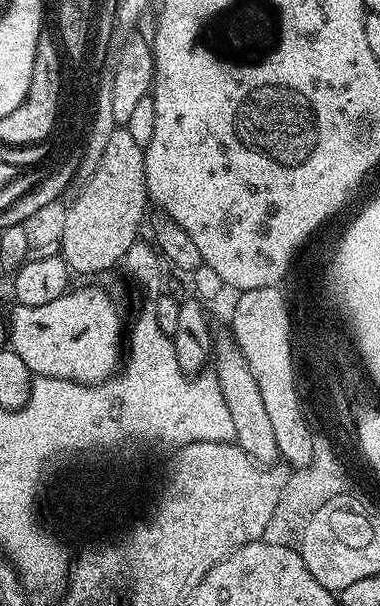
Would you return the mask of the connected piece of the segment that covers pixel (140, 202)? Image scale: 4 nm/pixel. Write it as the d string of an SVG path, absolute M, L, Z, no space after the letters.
M119 126L110 135L106 144L105 154L91 176L82 181L83 189L75 196L75 201L67 208L63 216L63 233L57 236L59 251L72 273L83 276L93 276L97 272L105 272L115 263L126 257L128 250L140 239L139 227L144 226L143 211L149 208L147 183L145 182L145 162L143 153L145 149L137 146L137 142L125 126Z

